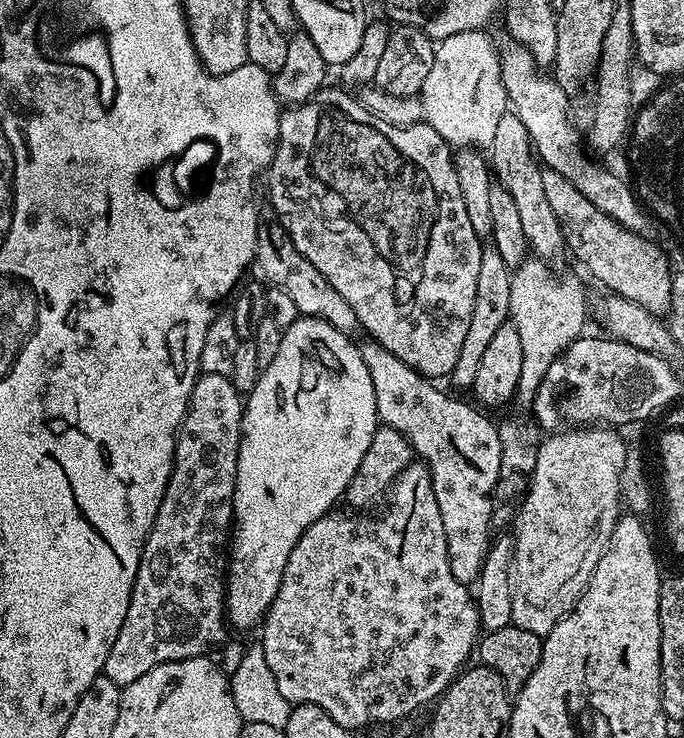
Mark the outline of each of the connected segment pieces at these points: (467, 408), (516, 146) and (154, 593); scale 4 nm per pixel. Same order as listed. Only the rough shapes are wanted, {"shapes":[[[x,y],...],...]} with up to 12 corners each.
{"shapes":[[[375,340],[379,423],[434,486],[450,574],[475,585],[505,463],[497,421]],[[514,114],[498,122],[491,175],[514,198],[529,249],[566,247],[538,156]],[[196,377],[102,675],[224,640],[241,391]]]}

